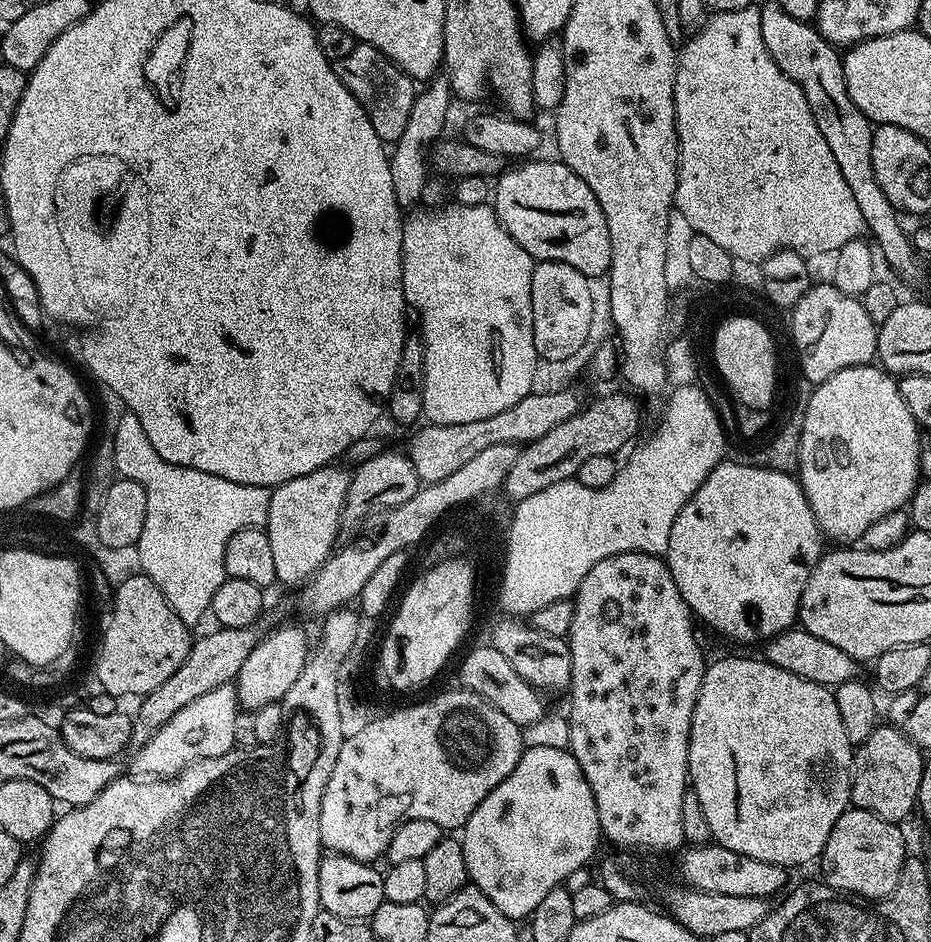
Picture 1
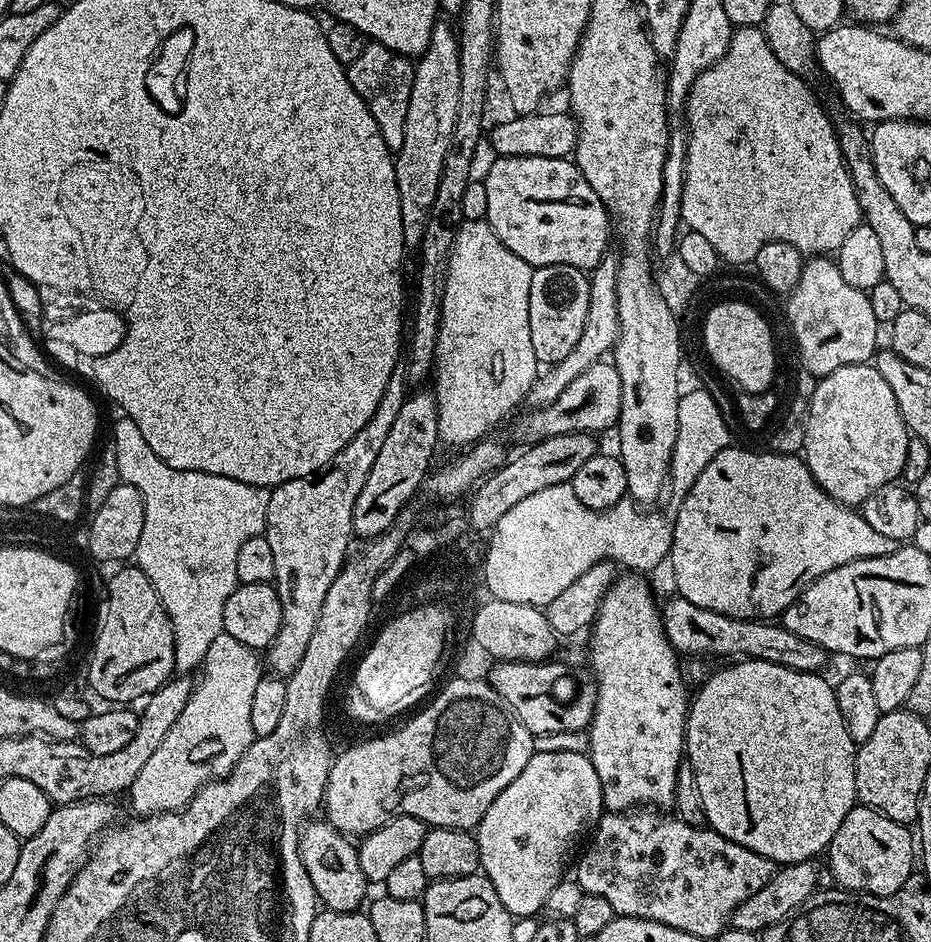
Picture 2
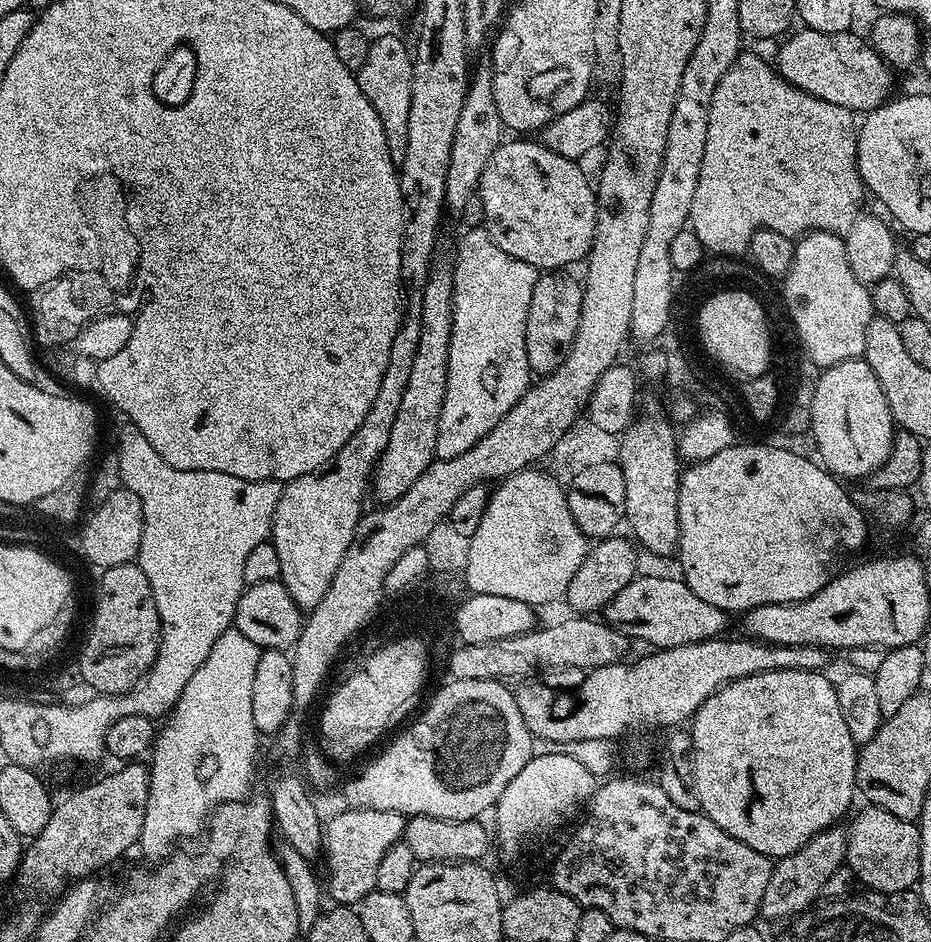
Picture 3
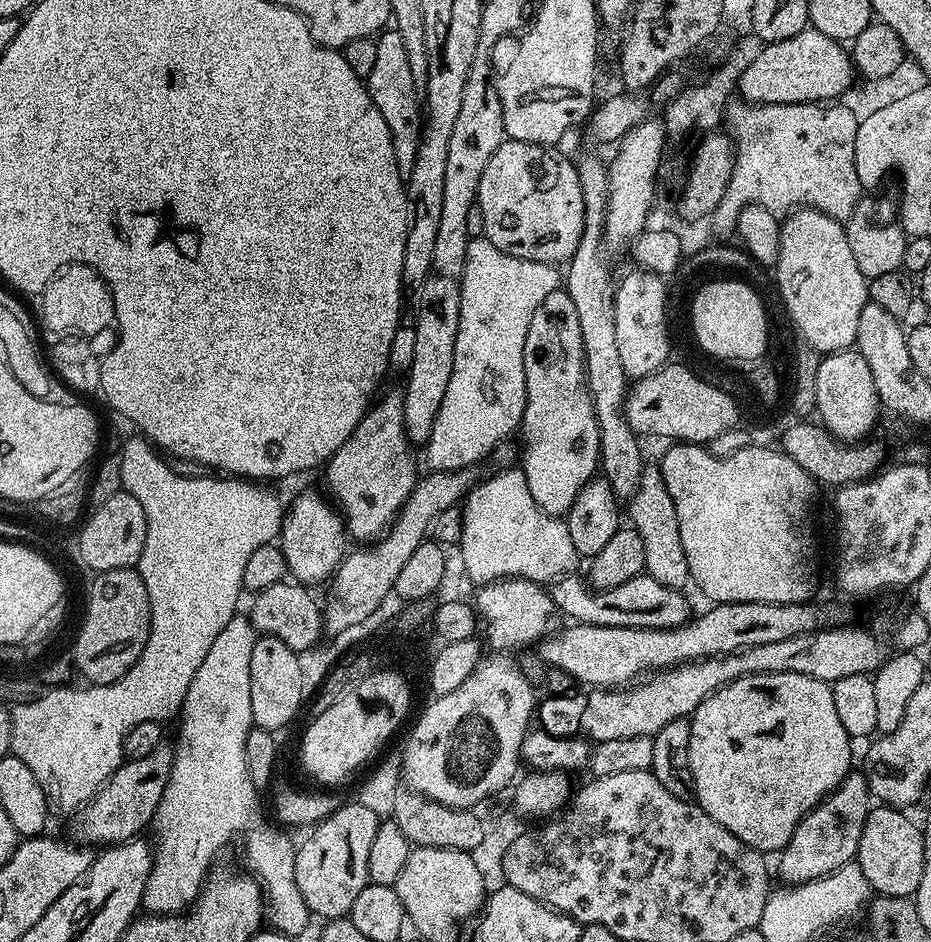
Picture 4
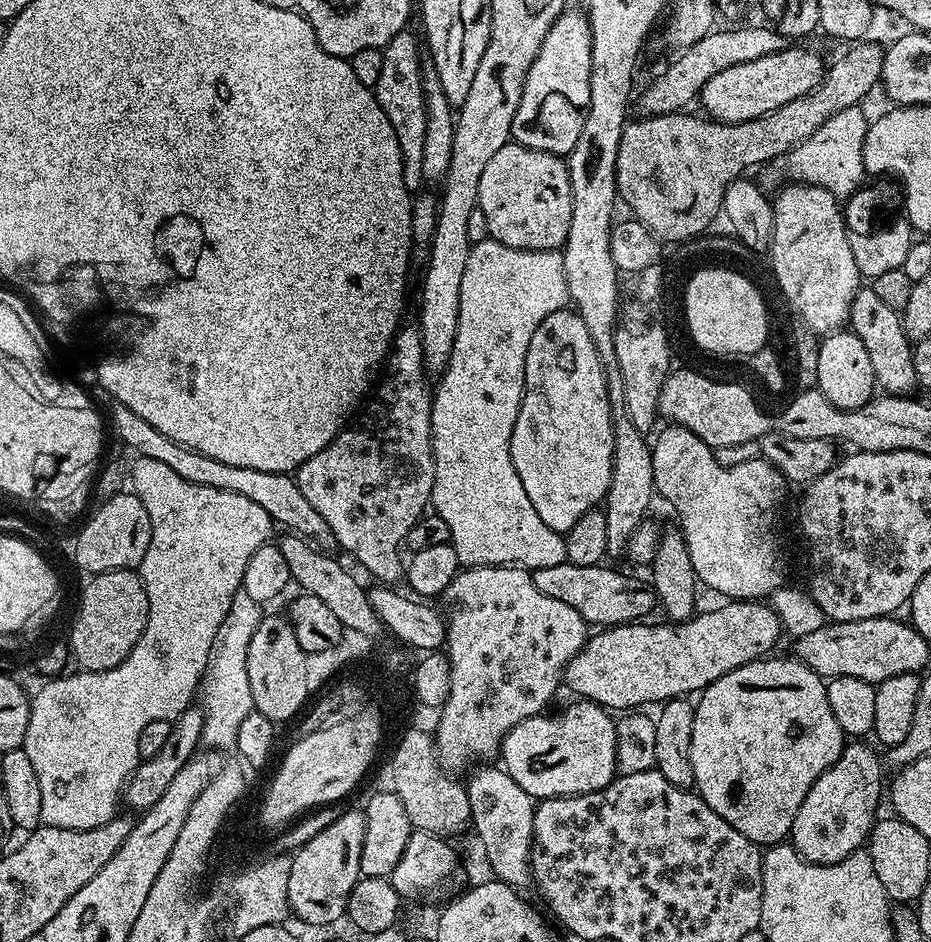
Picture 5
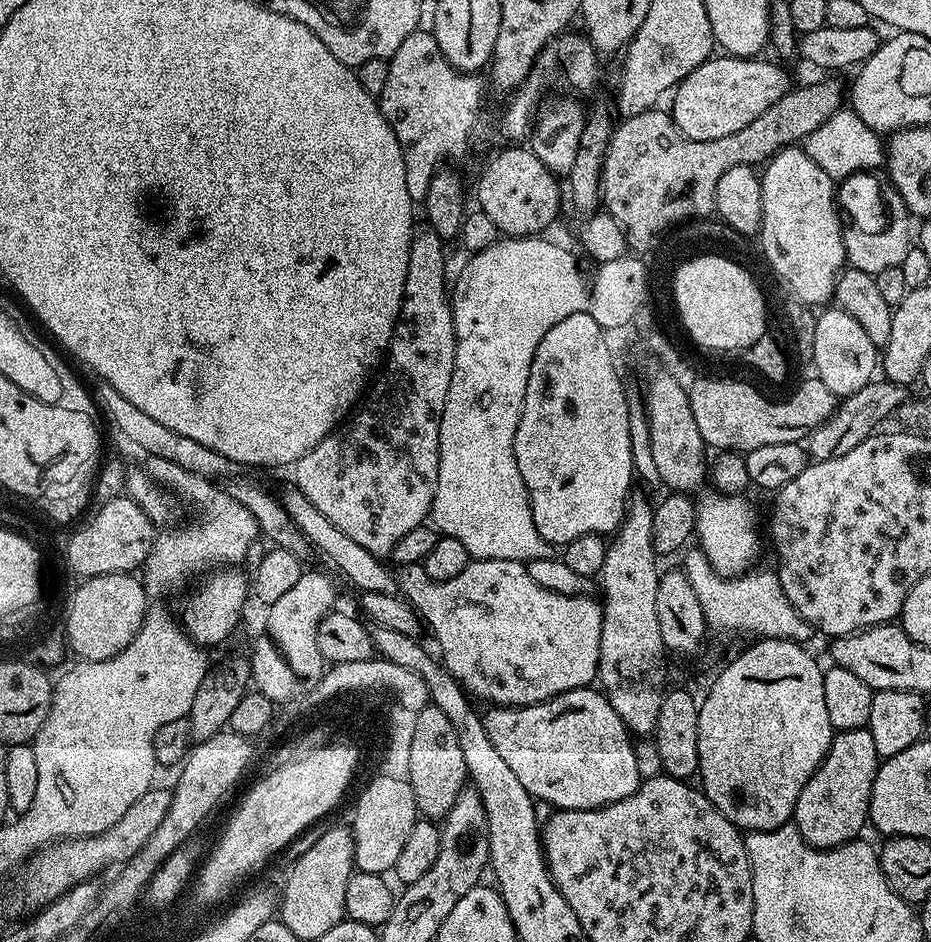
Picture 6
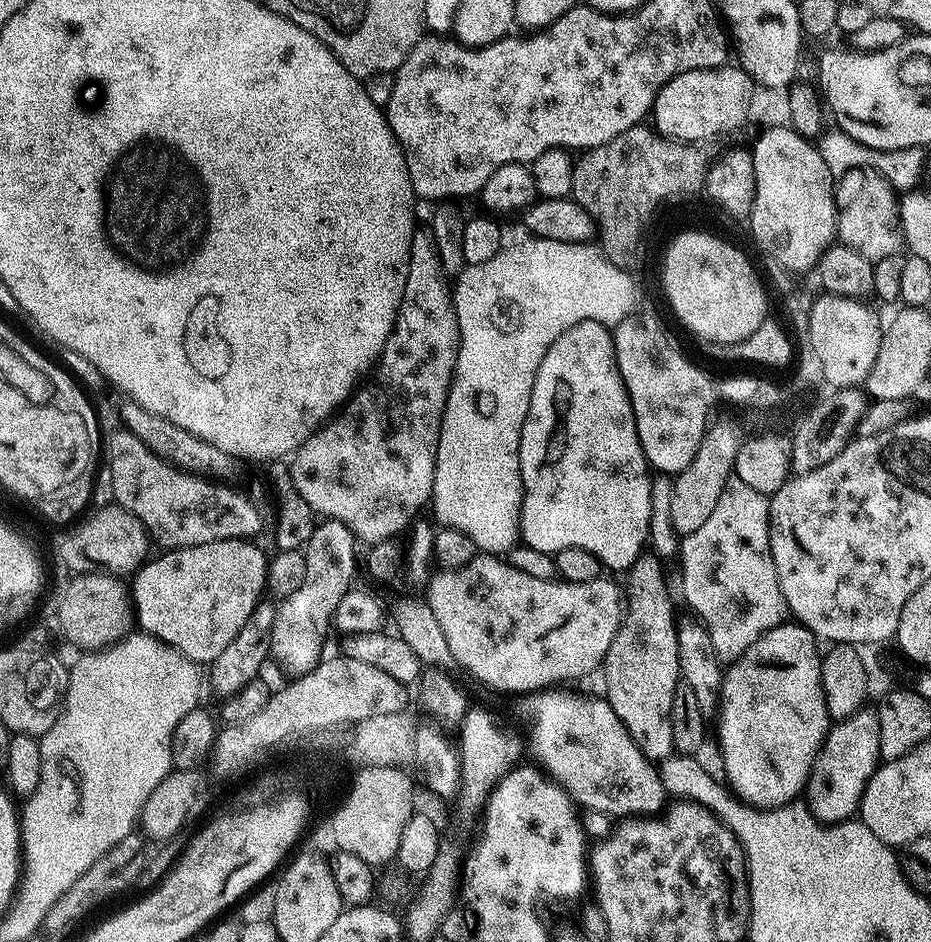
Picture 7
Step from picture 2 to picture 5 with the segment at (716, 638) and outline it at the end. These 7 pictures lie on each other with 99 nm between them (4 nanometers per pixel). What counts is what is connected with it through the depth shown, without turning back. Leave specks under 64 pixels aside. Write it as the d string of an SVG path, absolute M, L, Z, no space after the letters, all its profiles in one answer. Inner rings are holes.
M567 562L558 566L542 566L531 569L532 581L542 594L566 602L573 610L578 610L589 626L615 626L643 621L657 607L656 593L647 583L639 584L636 580L624 580L620 572L612 568L594 566L574 566Z

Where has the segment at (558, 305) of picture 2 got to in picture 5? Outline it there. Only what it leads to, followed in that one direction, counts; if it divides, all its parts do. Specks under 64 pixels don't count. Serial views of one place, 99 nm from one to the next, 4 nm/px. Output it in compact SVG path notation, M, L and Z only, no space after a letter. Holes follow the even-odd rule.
M562 307L550 314L550 318L542 318L538 330L534 330L534 338L530 338L524 367L524 397L510 438L510 458L534 510L538 510L538 518L542 518L550 530L561 534L569 532L582 514L604 503L614 462L612 403L608 397L604 364L594 346L594 338L590 338L586 322L582 322L575 310Z

